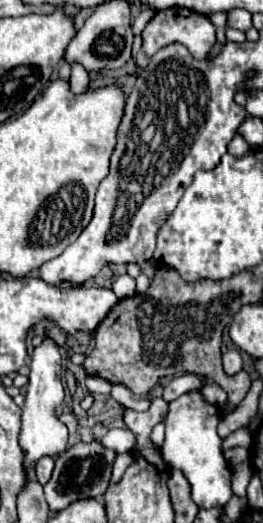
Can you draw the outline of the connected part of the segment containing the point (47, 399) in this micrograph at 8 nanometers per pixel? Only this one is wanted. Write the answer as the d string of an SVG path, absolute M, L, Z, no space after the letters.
M46 335L38 347L34 347L30 357L30 375L28 375L28 393L26 403L22 409L22 431L20 431L20 445L26 455L24 467L30 469L36 465L36 461L44 455L56 457L66 449L68 431L66 425L58 421L56 407L64 399L64 389L60 381L60 351L58 345Z

